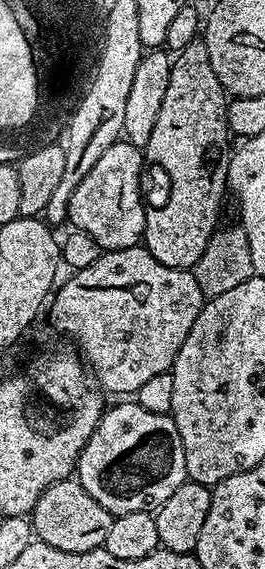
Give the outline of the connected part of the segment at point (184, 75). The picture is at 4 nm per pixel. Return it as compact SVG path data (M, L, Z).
M204 39L192 40L183 51L172 57L171 79L167 81L167 95L163 97L163 106L159 106L159 118L155 118L155 130L145 143L143 160L153 167L153 176L161 180L157 184L157 193L153 196L152 206L145 209L145 235L143 247L163 266L188 268L192 270L203 258L207 242L211 242L213 233L219 227L217 219L221 216L221 199L227 196L229 182L229 157L231 133L225 117L227 93L225 87L215 78L211 67L211 58L207 54Z

